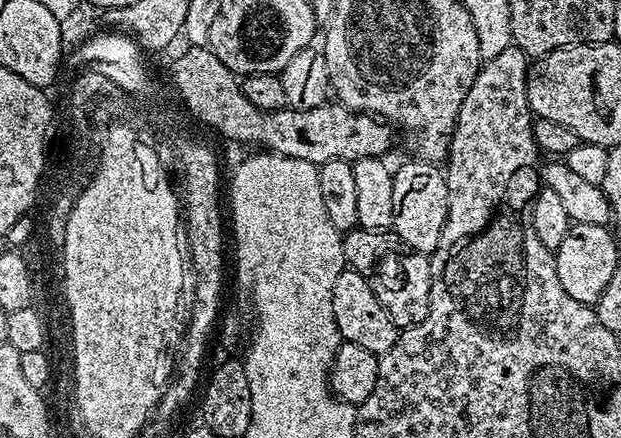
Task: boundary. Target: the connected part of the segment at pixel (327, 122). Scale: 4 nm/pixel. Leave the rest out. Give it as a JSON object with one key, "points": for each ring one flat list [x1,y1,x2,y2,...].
{"points":[[191,47,175,61,175,89,179,92,181,100,187,104,187,109,199,121,204,121,211,129,216,129,223,137,231,141,252,141,255,147,262,147,272,153,279,153,283,157,305,159,314,165,324,165,327,161,341,159,352,163,366,157,382,158,383,153,391,149,392,126,386,120,380,119,370,113,356,113,354,109,346,109,338,103,328,103,312,109,278,109,266,113,264,109,253,107,249,99,245,99,241,88,241,81,232,73,217,55,207,47]]}

